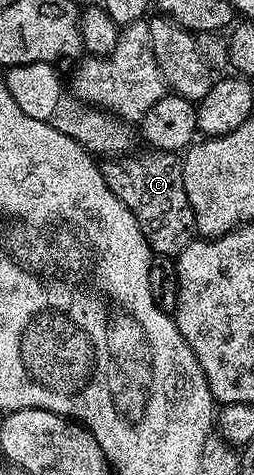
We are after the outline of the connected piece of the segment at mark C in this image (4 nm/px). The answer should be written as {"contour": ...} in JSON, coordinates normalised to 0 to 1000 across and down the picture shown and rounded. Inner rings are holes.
{"contour":[[[575,318],[528,326],[441,328],[402,341],[406,375],[425,394],[508,436],[508,444],[539,461],[571,503],[594,514],[598,535],[626,541],[685,543],[744,509],[772,505],[768,455],[760,436],[744,436],[744,419],[728,411],[728,385],[720,383],[720,343],[685,322],[634,322],[622,318]]]}

